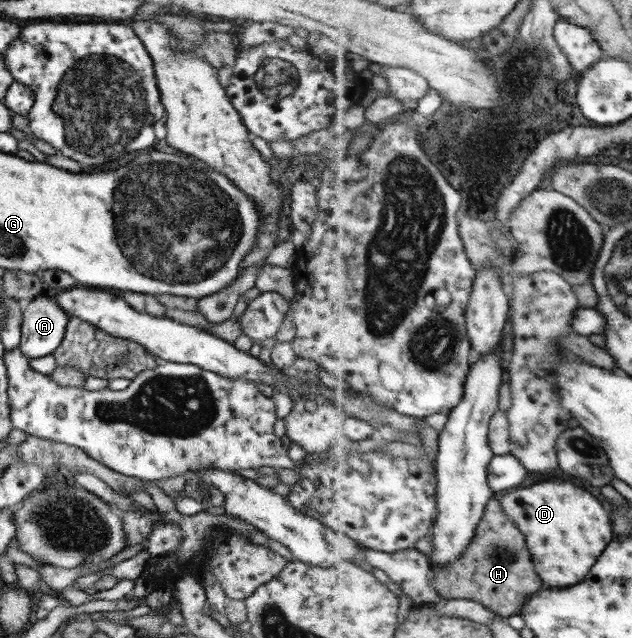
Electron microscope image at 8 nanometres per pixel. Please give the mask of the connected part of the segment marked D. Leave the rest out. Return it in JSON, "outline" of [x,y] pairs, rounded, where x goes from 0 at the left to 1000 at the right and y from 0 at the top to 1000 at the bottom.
{"outline":[[[899,754],[854,757],[793,779],[796,796],[834,839],[848,892],[864,920],[899,922],[921,914],[972,850],[972,820],[953,782]]]}

